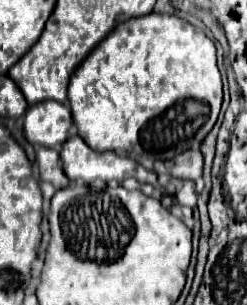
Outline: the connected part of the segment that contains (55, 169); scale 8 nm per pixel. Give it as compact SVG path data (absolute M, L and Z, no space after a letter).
M40 148L36 152L36 160L38 160L38 166L40 166L40 178L42 180L52 182L56 188L68 186L68 176L62 172L58 152L54 152L52 148Z

